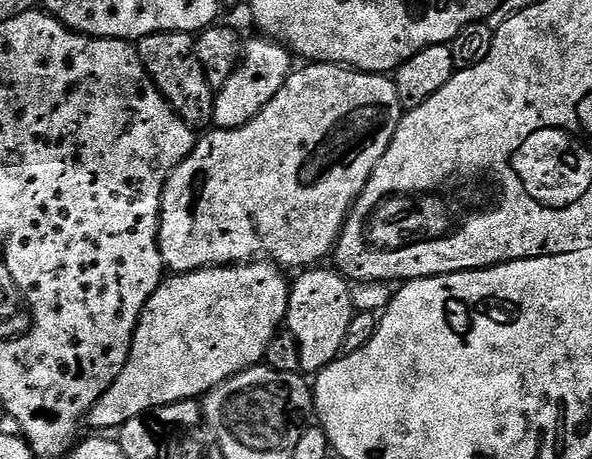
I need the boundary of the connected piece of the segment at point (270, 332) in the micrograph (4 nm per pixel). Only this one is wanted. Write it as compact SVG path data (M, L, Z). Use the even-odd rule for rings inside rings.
M266 259L216 265L191 273L170 275L163 280L140 315L124 371L120 371L116 383L104 391L102 398L89 411L88 422L94 431L121 430L128 419L141 417L151 409L174 405L177 401L201 398L246 369L263 364L269 345L279 335L286 320L292 285L289 280L286 282L282 274L285 272L277 264L262 260Z

